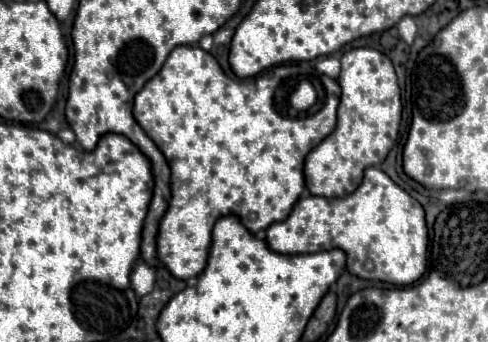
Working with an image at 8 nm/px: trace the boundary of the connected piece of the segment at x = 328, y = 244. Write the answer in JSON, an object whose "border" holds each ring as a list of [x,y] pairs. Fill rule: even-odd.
{"border":[[[367,168],[361,186],[347,198],[321,198],[309,196],[301,198],[287,220],[275,222],[267,230],[267,244],[279,254],[313,254],[317,250],[341,248],[347,252],[347,270],[359,278],[381,280],[397,286],[407,286],[417,282],[427,270],[427,222],[423,206],[409,196],[401,186],[397,186],[381,168]],[[373,260],[373,272],[365,272],[363,262]]]}

